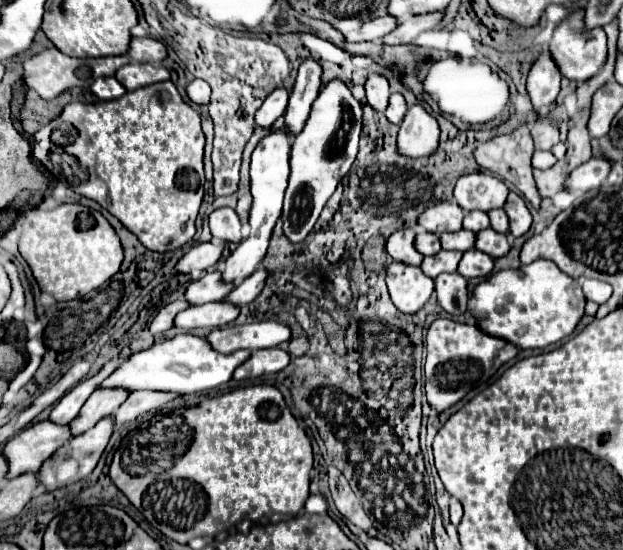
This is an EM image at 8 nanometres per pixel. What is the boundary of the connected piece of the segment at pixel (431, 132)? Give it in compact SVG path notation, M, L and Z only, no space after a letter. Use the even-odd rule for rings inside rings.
M422 106L408 108L398 132L398 152L408 158L432 156L438 150L440 126Z

